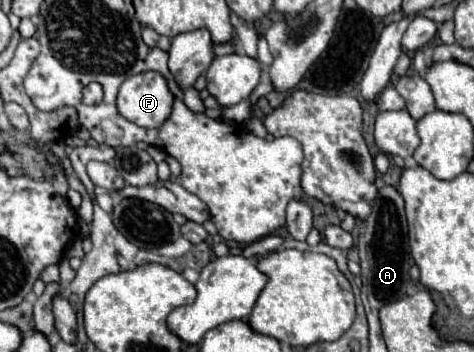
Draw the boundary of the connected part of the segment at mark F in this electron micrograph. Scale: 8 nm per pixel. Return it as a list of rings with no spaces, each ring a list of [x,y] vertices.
[[[146,70],[124,80],[116,106],[126,120],[142,128],[156,128],[162,126],[172,112],[172,92],[162,74]]]

